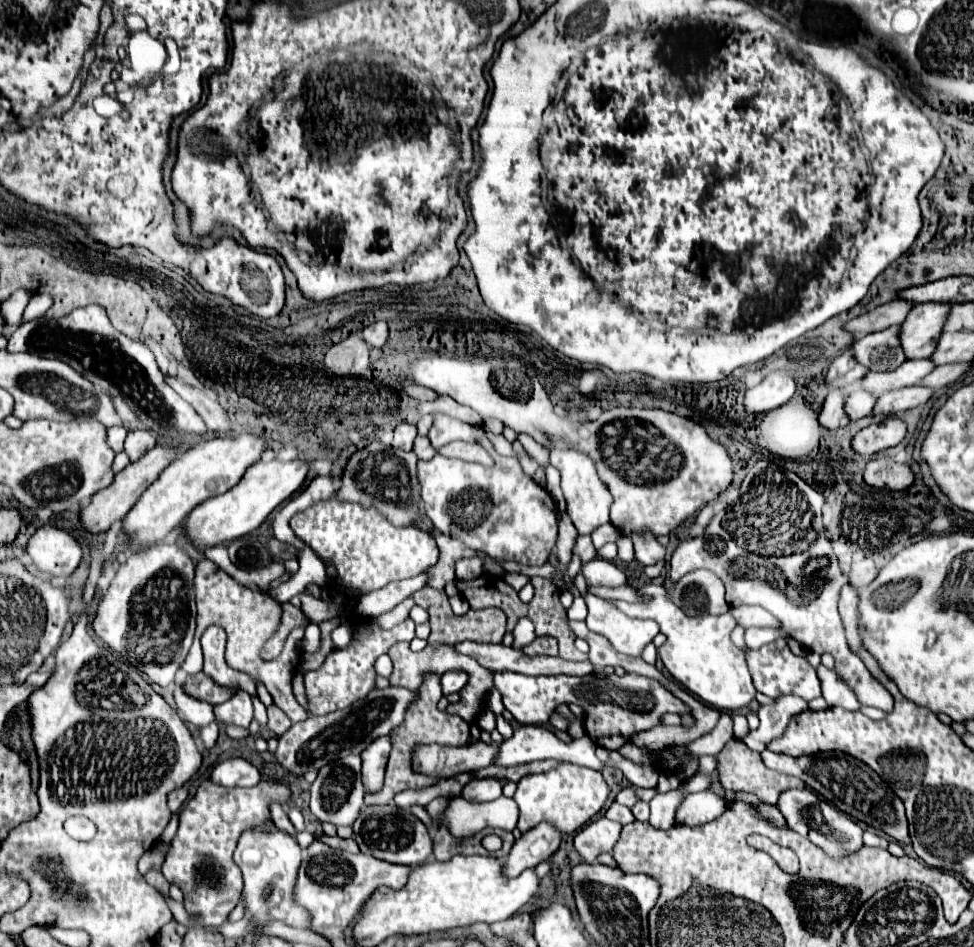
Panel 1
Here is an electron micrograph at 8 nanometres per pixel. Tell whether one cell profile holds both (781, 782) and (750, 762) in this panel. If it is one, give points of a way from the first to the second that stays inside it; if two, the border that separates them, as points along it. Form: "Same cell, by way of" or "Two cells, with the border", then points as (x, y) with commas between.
Same cell, by way of (762, 781)

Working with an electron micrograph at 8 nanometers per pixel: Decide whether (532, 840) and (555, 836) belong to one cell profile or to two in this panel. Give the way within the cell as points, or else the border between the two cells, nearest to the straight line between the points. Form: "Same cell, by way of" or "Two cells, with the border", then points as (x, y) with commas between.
Same cell, by way of (541, 830)

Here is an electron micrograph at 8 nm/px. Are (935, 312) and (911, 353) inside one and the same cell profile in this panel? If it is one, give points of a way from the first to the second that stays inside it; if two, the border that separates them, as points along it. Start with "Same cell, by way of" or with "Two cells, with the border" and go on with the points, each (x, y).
Same cell, by way of (918, 333)

